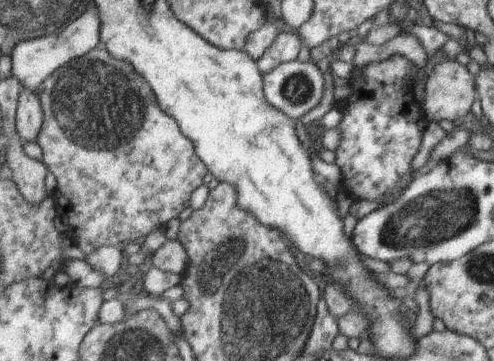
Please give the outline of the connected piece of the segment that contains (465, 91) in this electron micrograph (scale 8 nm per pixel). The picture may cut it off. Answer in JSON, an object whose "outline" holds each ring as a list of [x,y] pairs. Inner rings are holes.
{"outline":[[[455,60],[440,61],[434,65],[430,75],[423,84],[423,99],[421,102],[421,118],[427,122],[440,120],[450,121],[456,124],[458,117],[464,117],[474,102],[474,83],[472,75],[466,71],[466,67]]]}

